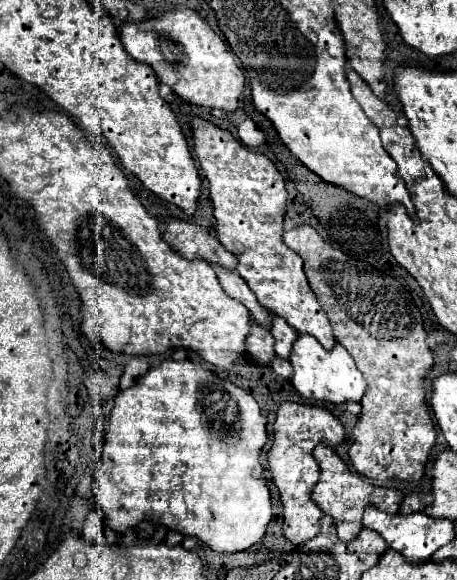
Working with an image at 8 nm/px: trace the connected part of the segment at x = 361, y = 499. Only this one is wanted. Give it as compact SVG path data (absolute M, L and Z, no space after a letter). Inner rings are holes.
M321 471L321 481L315 485L315 493L313 497L317 499L315 503L323 509L323 513L331 515L335 525L337 525L337 535L339 541L349 543L357 537L357 533L363 529L363 511L365 507L373 505L389 515L395 515L399 511L399 505L403 503L403 493L397 489L385 489L385 487L375 487L371 485L365 477L351 473L351 471L343 471L343 473L333 473L333 471Z

